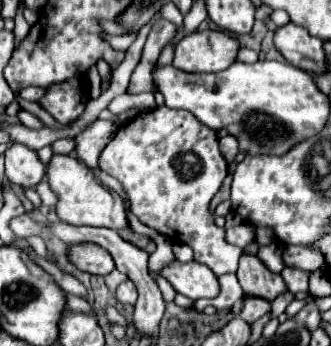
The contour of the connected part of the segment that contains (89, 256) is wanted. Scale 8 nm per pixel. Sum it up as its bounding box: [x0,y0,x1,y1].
[70,244,114,276]

